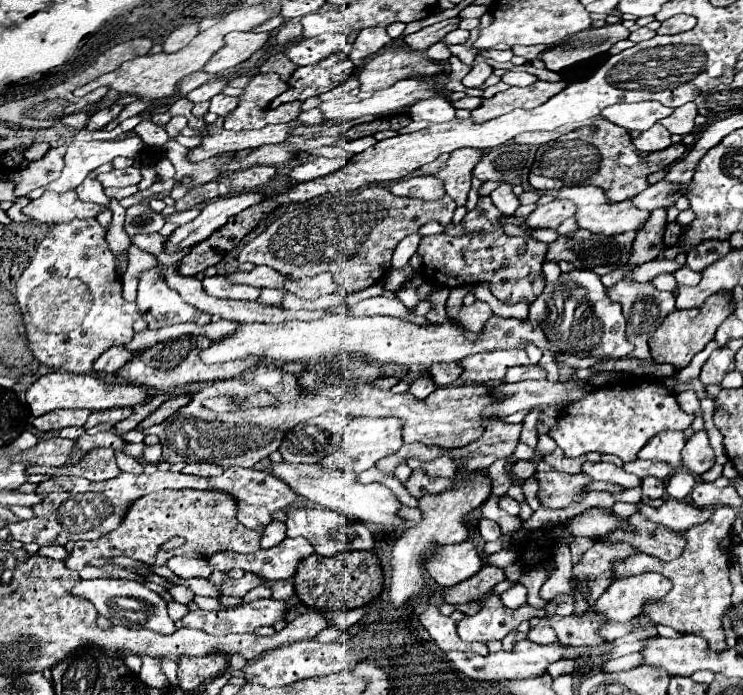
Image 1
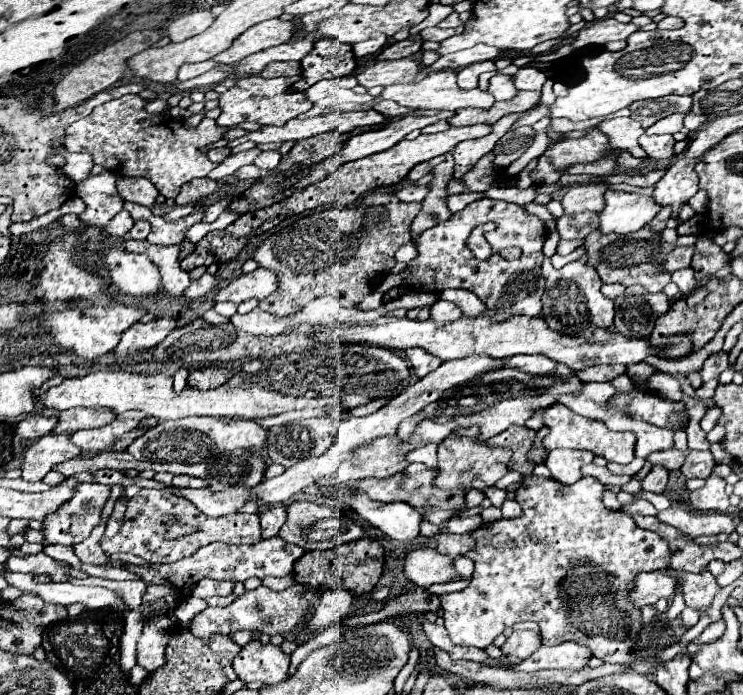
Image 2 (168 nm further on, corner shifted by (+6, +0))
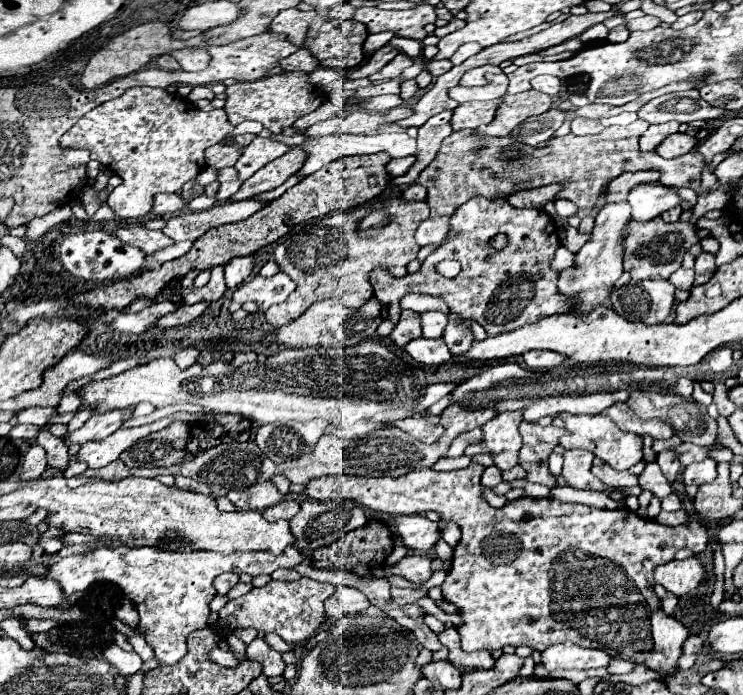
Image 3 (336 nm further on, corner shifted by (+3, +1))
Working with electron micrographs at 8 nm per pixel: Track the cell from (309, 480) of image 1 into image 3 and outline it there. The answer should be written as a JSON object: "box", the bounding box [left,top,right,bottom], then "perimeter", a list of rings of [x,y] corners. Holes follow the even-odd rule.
{"box":[394,515,440,553],"perimeter":[[[400,515],[396,517],[394,529],[402,537],[404,545],[420,553],[430,551],[440,537],[440,525],[422,515]]]}

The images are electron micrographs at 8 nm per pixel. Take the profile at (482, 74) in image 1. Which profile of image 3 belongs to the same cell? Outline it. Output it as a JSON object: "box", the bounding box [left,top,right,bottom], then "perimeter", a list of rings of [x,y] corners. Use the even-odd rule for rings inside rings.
{"box":[460,65,502,87],"perimeter":[[[482,65],[482,67],[476,67],[476,69],[470,69],[464,73],[464,77],[460,79],[460,85],[462,87],[480,87],[480,85],[486,85],[486,75],[488,73],[502,73],[500,67],[494,67],[494,65]]]}

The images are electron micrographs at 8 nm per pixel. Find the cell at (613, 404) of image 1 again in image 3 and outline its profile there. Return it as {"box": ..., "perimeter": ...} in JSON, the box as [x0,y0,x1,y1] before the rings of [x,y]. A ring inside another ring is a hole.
{"box":[560,413,642,471],"perimeter":[[[560,413],[560,417],[564,419],[566,429],[570,431],[570,435],[564,435],[560,439],[560,445],[564,449],[586,449],[586,451],[592,451],[596,457],[600,457],[604,463],[608,463],[616,471],[626,471],[632,465],[642,461],[642,437],[638,437],[636,433],[622,431],[606,415],[570,415],[570,413]]]}

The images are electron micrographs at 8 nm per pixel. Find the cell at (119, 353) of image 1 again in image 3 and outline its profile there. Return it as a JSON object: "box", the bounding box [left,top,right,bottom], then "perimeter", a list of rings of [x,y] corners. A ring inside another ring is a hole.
{"box":[156,303,208,327],"perimeter":[[[194,303],[194,305],[182,305],[178,307],[174,313],[170,315],[164,315],[156,327],[176,327],[176,325],[184,325],[184,323],[190,323],[194,321],[196,317],[200,317],[204,311],[208,309],[208,303]]]}

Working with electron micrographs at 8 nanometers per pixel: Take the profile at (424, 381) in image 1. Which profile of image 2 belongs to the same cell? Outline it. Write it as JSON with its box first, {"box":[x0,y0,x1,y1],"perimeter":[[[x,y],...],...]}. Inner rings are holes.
{"box":[405,348,441,378],"perimeter":[[[421,348],[407,350],[405,354],[407,354],[407,358],[411,360],[411,364],[413,364],[413,372],[417,374],[417,378],[427,376],[429,372],[437,370],[437,368],[439,368],[439,364],[441,364],[441,360],[439,360],[439,358],[433,358],[431,354],[425,354],[425,350],[421,350]]]}

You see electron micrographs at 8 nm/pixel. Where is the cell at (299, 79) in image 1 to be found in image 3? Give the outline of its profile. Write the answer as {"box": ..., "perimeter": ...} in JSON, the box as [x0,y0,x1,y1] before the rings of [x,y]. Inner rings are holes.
{"box":[314,21,368,69],"perimeter":[[[326,21],[314,41],[314,55],[322,67],[332,69],[354,69],[362,63],[362,43],[368,37],[366,27],[360,21]]]}

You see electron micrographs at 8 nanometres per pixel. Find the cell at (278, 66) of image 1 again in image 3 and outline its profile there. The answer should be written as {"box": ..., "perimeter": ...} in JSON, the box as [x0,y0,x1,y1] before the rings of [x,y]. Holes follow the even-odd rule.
{"box":[280,47,318,73],"perimeter":[[[302,47],[294,55],[286,57],[284,61],[280,61],[280,67],[284,71],[304,71],[304,73],[312,73],[318,67],[318,61],[316,61],[316,57],[308,49]]]}

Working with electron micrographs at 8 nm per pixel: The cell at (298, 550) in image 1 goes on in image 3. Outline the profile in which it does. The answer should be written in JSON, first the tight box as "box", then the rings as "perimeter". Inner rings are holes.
{"box":[44,547,304,665],"perimeter":[[[96,547],[86,555],[76,555],[76,557],[66,557],[56,561],[52,567],[48,567],[48,573],[44,575],[44,579],[52,579],[56,583],[60,583],[62,591],[66,597],[70,597],[72,593],[84,591],[88,589],[88,585],[92,585],[94,581],[108,581],[112,585],[118,585],[122,589],[122,593],[126,597],[132,599],[132,603],[136,603],[136,609],[140,613],[140,629],[146,633],[146,641],[154,647],[156,659],[162,665],[174,665],[176,661],[180,661],[186,655],[186,637],[196,631],[196,629],[204,629],[208,627],[208,615],[210,615],[210,601],[216,594],[213,587],[213,581],[226,571],[232,573],[248,573],[248,575],[264,575],[264,573],[274,573],[280,567],[292,569],[294,565],[302,563],[304,555],[298,549],[286,549],[282,555],[272,555],[272,553],[264,553],[264,551],[252,551],[252,553],[214,553],[214,551],[192,551],[192,553],[168,553],[162,549],[108,549],[108,547]]]}

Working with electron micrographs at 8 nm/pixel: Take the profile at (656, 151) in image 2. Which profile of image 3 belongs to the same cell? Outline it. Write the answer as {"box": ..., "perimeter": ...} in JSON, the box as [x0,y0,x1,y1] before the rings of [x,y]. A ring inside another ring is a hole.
{"box":[656,133,698,159],"perimeter":[[[676,133],[676,135],[670,135],[662,141],[662,145],[658,145],[656,153],[666,157],[666,159],[676,159],[676,157],[682,157],[686,153],[690,153],[694,147],[698,145],[698,139],[694,135],[688,135],[688,133]]]}

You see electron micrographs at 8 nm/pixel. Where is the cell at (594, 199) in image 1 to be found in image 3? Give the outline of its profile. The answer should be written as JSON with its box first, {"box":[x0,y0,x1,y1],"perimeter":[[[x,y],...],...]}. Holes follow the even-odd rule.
{"box":[628,183,682,221],"perimeter":[[[648,183],[632,189],[632,193],[628,195],[628,201],[632,205],[634,221],[650,221],[660,213],[664,213],[666,209],[680,205],[682,199],[674,189],[662,183]]]}

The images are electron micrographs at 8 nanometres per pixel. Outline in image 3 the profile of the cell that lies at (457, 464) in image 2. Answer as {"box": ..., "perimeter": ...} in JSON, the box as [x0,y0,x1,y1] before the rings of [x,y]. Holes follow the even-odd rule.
{"box":[482,411,522,471],"perimeter":[[[504,411],[482,425],[484,445],[492,449],[492,459],[498,469],[506,471],[518,463],[518,451],[522,437],[518,425],[522,423],[522,411]]]}

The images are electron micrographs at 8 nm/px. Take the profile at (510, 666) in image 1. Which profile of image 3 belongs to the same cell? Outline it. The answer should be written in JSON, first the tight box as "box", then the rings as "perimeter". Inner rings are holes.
{"box":[542,643,610,671],"perimeter":[[[572,643],[552,645],[542,651],[542,663],[548,671],[556,669],[596,669],[608,667],[610,655],[602,649],[584,649]]]}

